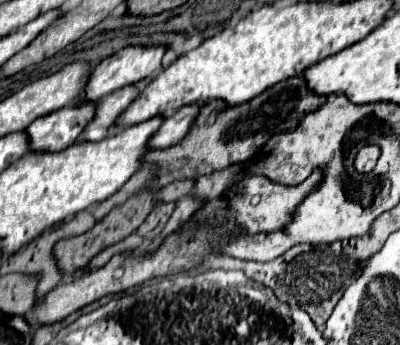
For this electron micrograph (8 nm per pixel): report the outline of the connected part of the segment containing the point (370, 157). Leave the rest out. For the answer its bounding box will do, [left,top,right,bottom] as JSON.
[355,146,379,172]

